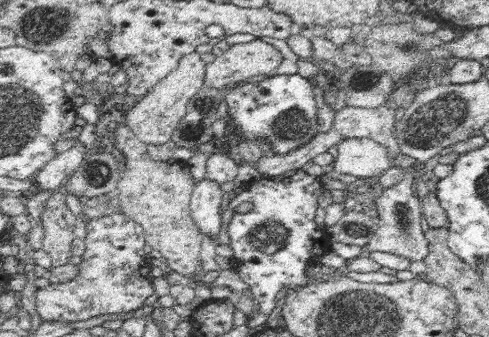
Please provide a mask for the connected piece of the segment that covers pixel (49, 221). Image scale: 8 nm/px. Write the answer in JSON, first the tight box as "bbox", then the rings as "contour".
{"bbox":[41,192,76,267],"contour":[[[63,192],[53,194],[44,203],[45,210],[41,215],[42,231],[44,231],[43,246],[48,255],[51,255],[52,267],[60,267],[69,263],[73,256],[70,252],[74,241],[74,227],[76,216],[66,206]]]}

